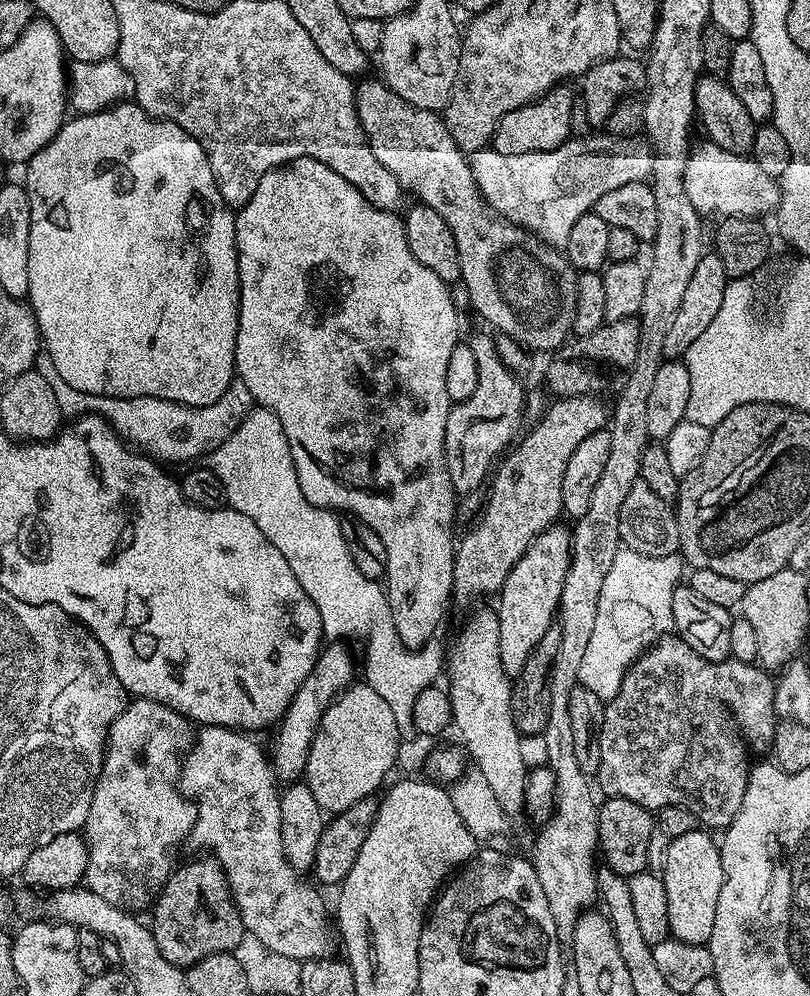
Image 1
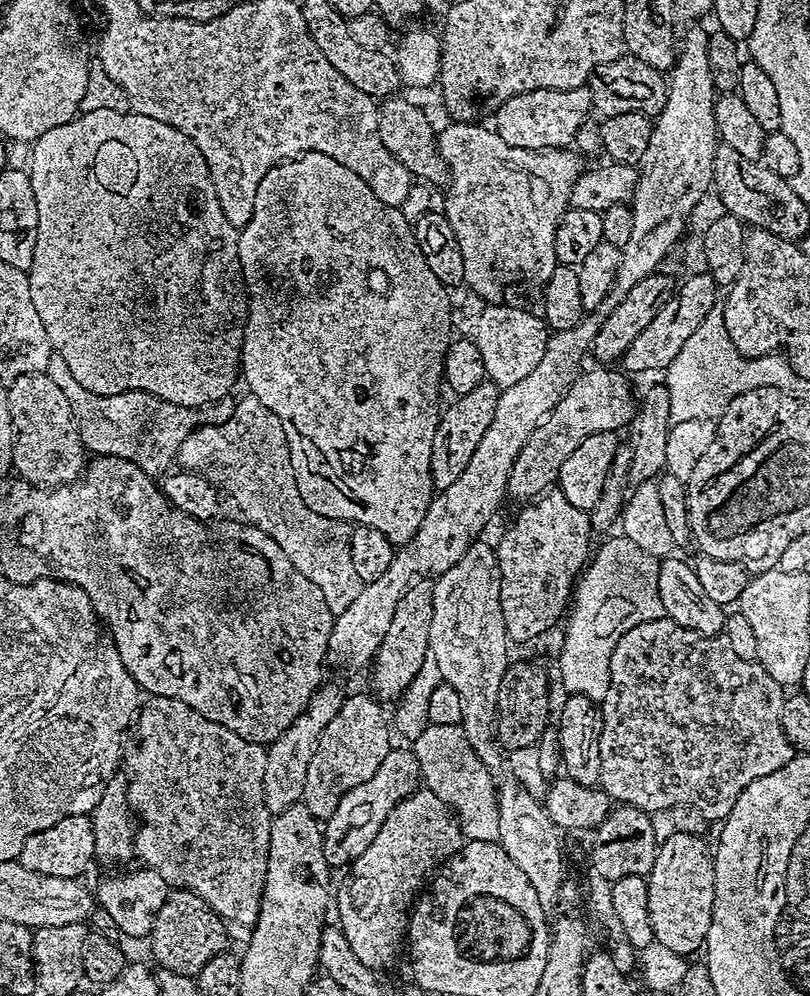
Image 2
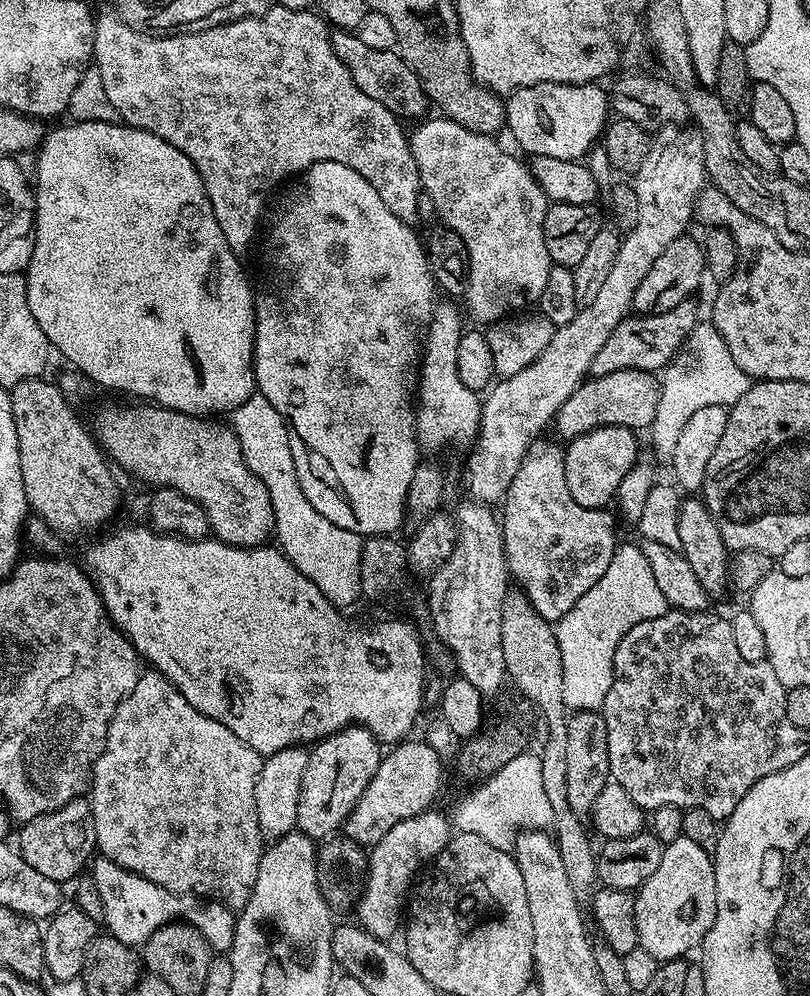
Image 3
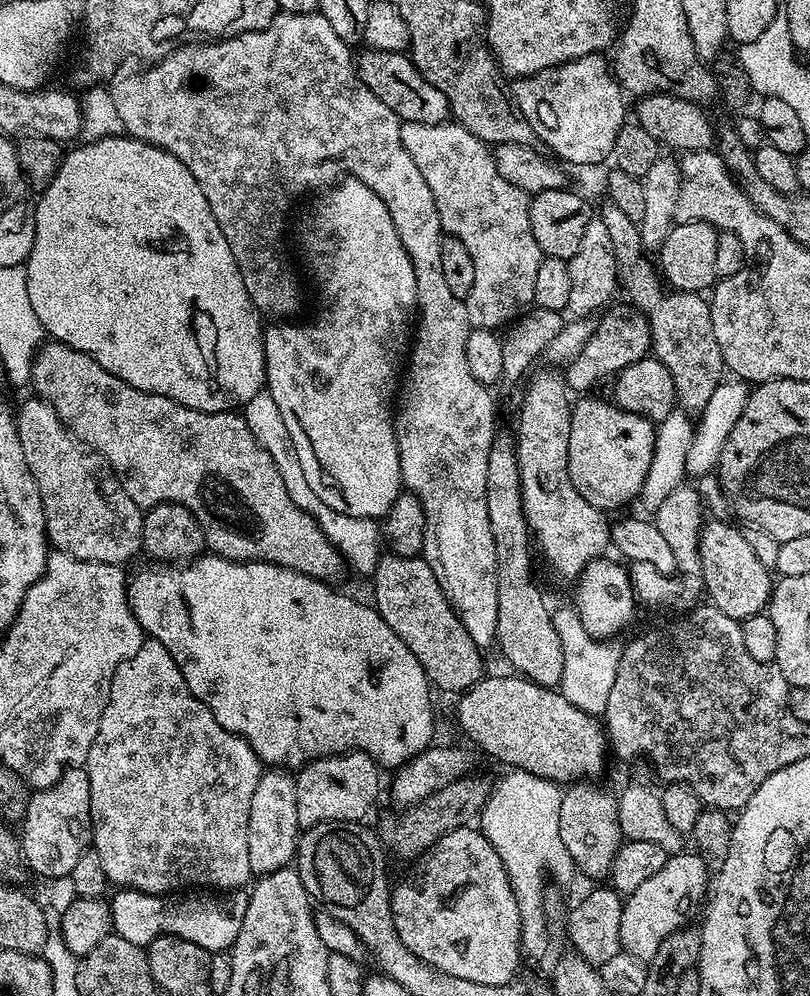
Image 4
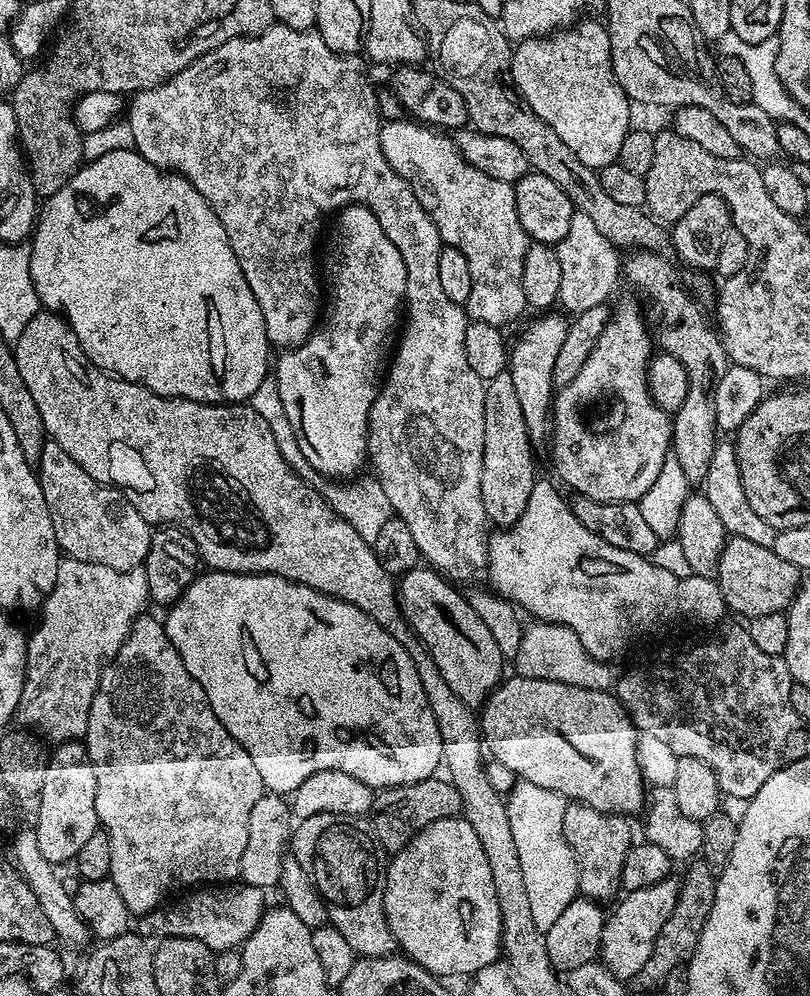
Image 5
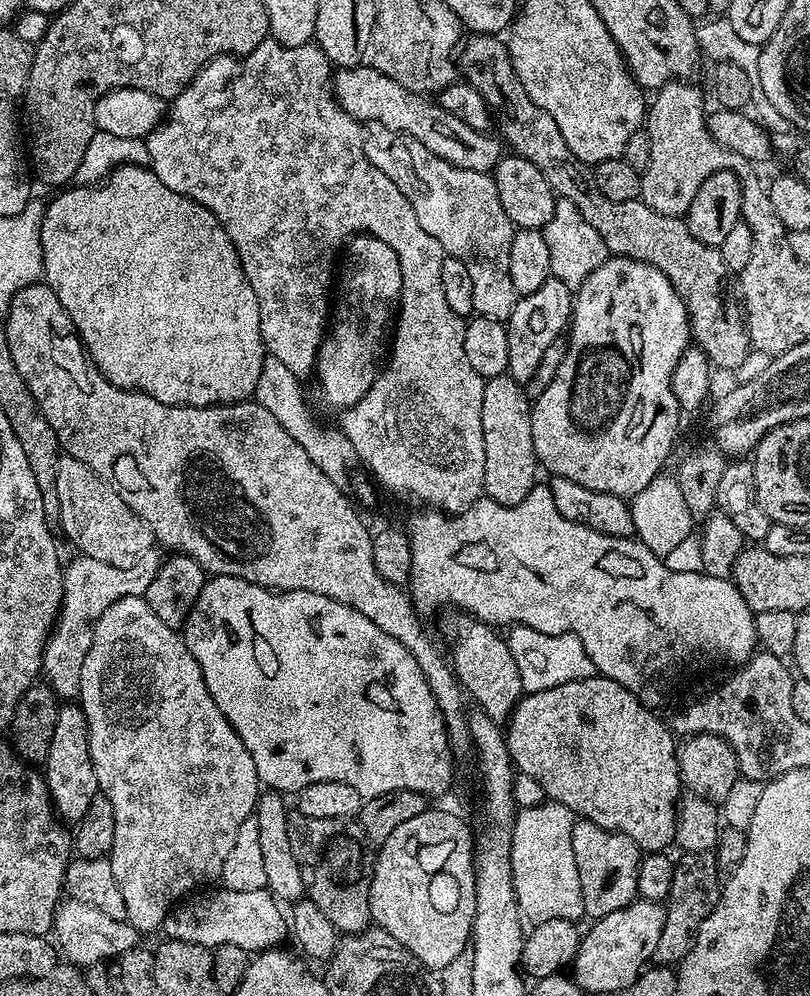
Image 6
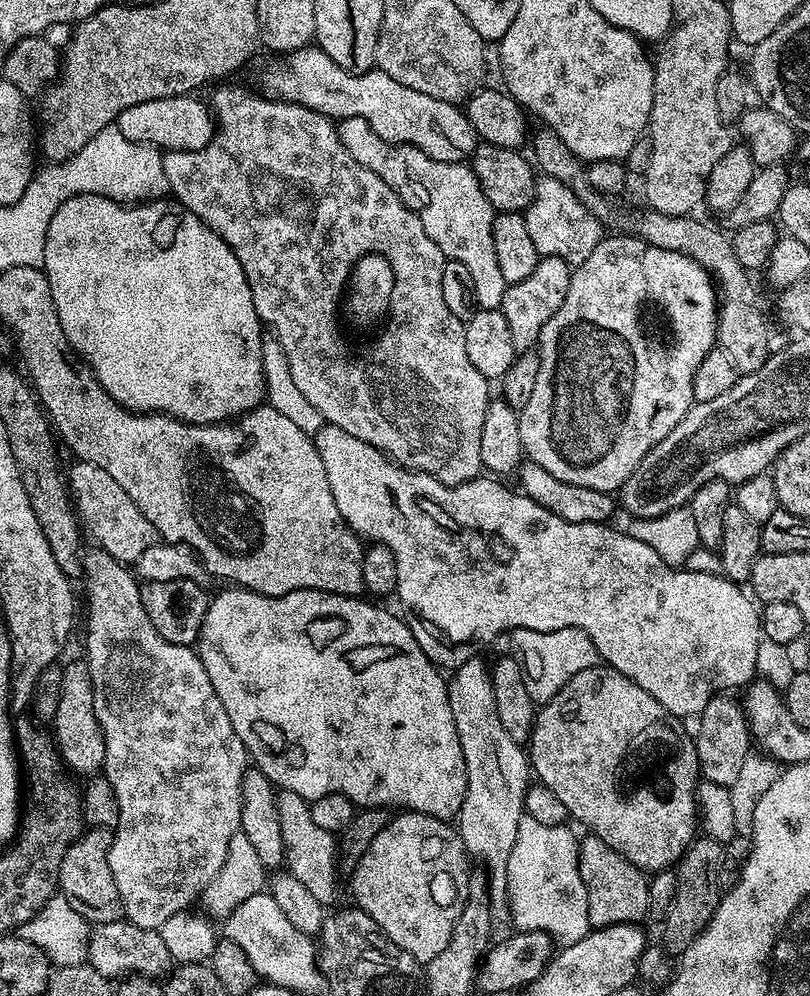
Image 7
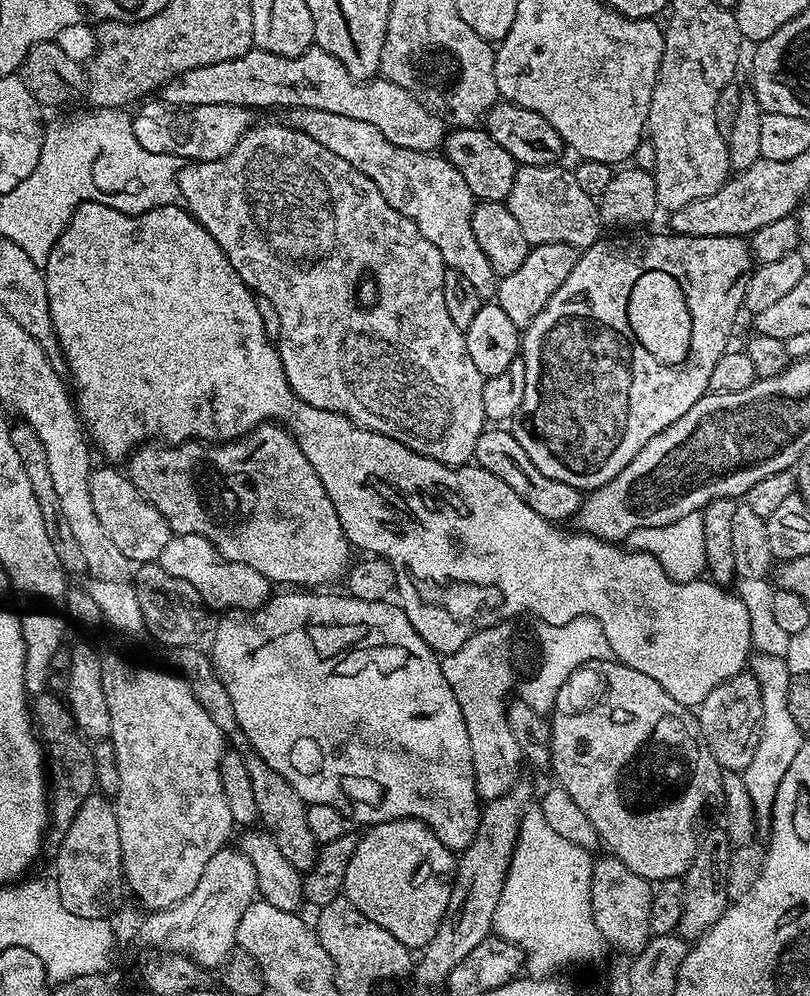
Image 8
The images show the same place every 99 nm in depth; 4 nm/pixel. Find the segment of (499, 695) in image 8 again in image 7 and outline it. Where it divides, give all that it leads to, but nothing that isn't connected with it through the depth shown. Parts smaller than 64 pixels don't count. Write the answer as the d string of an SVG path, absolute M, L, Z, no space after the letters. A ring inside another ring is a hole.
M473 658L458 666L448 680L448 697L450 714L454 714L454 726L458 730L458 742L462 742L462 758L466 758L466 798L460 807L458 831L469 857L475 863L477 860L484 864L488 899L492 902L493 913L500 914L500 911L505 911L508 903L510 850L514 850L514 838L518 838L518 822L526 814L524 799L530 785L530 761L525 749L516 744L510 734L506 734L498 718L498 706L494 706L494 686L487 663L483 664L480 658Z

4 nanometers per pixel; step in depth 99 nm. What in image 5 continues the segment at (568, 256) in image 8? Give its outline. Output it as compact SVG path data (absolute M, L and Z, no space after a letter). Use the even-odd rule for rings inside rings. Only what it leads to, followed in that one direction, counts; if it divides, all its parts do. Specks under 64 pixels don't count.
M552 314L537 315L540 317L517 338L516 344L514 340L506 369L510 378L514 378L514 390L518 394L522 414L526 417L526 430L530 434L530 442L534 446L547 445L552 435L554 362L558 362L558 354L562 351L562 342L566 339L569 325L569 321L563 315L560 315L561 317L548 315Z

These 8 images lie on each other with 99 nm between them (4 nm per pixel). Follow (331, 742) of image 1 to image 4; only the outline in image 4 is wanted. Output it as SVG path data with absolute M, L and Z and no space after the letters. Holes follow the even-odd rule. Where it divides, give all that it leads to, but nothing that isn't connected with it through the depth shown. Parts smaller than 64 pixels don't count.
M341 752L339 756L324 756L321 760L311 760L305 764L295 773L298 822L301 829L313 828L316 824L331 820L363 821L364 815L375 806L376 799L380 796L380 775L382 775L380 765L364 752Z

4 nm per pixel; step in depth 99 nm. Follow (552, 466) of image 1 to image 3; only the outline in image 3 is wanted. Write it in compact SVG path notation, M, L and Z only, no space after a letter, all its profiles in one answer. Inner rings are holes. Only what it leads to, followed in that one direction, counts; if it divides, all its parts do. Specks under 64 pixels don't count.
M618 370L614 374L592 376L585 379L584 383L574 390L574 394L570 394L570 398L566 398L566 402L562 402L554 421L554 429L556 428L557 432L555 435L557 437L565 436L565 441L571 442L582 434L592 432L597 426L615 426L633 430L644 428L644 430L648 430L651 429L654 418L661 415L661 412L662 384L653 373L642 370Z

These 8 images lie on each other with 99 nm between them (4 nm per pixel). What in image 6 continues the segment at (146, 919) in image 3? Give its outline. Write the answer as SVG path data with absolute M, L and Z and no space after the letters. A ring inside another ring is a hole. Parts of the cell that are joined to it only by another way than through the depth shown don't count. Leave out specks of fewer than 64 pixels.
M267 888L230 892L220 890L217 896L204 896L201 900L192 898L177 903L162 925L163 935L169 940L194 942L204 948L217 948L223 944L242 946L249 954L259 954L275 949L290 932L290 924L280 913L281 905Z

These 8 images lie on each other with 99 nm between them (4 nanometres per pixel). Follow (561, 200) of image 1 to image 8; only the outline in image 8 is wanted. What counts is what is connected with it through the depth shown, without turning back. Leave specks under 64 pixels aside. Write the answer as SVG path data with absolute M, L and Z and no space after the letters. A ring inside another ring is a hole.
M293 108L287 113L286 123L289 128L296 128L302 134L314 138L326 150L334 150L338 158L346 158L354 170L366 174L378 190L382 190L382 198L398 210L398 214L406 214L422 230L424 237L442 254L448 268L458 270L478 290L481 298L492 298L496 294L498 277L490 266L490 258L482 254L482 246L478 246L478 238L474 238L472 210L474 197L470 186L466 186L466 178L443 155L431 152L415 152L402 146L394 146L394 142L386 142L370 122L358 122L358 118L345 118L342 114L330 114L327 110L306 110Z

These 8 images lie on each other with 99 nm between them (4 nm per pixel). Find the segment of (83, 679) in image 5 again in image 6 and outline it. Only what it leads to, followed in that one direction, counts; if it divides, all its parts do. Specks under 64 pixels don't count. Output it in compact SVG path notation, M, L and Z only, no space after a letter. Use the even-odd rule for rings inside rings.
M149 550L136 559L129 568L110 566L98 562L98 558L77 555L72 565L64 568L64 601L60 604L60 614L52 633L44 647L42 676L56 692L61 701L68 702L80 695L82 662L92 641L92 626L96 619L114 602L127 596L143 596L144 591L154 582L154 574L160 569L162 556L156 550Z

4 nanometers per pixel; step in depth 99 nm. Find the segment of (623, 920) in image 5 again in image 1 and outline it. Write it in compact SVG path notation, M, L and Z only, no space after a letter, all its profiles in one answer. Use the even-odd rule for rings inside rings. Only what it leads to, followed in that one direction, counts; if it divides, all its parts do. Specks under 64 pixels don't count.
M697 830L670 840L662 873L671 939L691 944L707 945L710 934L714 934L714 914L718 910L718 894L722 894L724 881L719 843L707 835L711 836L707 831Z

